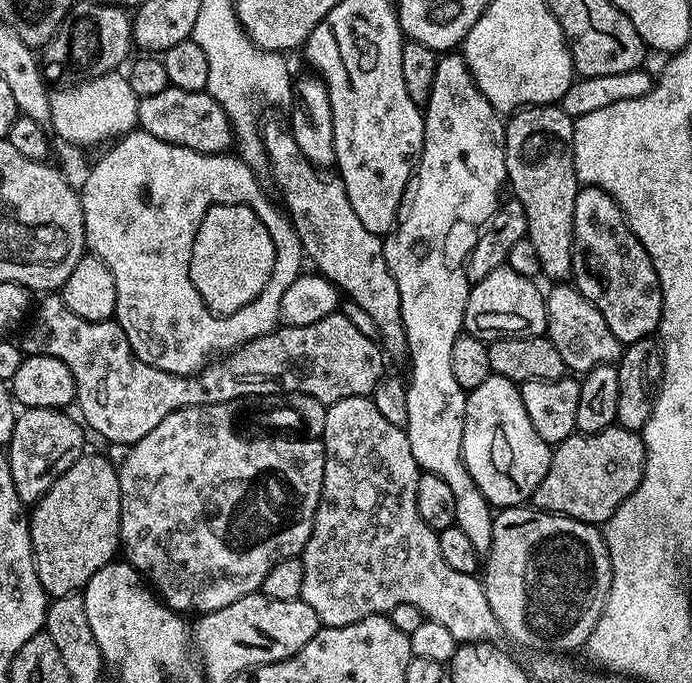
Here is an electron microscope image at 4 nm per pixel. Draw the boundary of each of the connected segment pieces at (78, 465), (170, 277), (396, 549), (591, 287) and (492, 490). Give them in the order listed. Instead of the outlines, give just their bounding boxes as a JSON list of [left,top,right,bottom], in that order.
[[30,456,120,598],[80,130,302,372],[300,396,496,642],[572,186,664,346],[462,374,552,509]]

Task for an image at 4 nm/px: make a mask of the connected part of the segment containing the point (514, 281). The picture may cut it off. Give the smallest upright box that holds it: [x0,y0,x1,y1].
[463,266,548,342]

